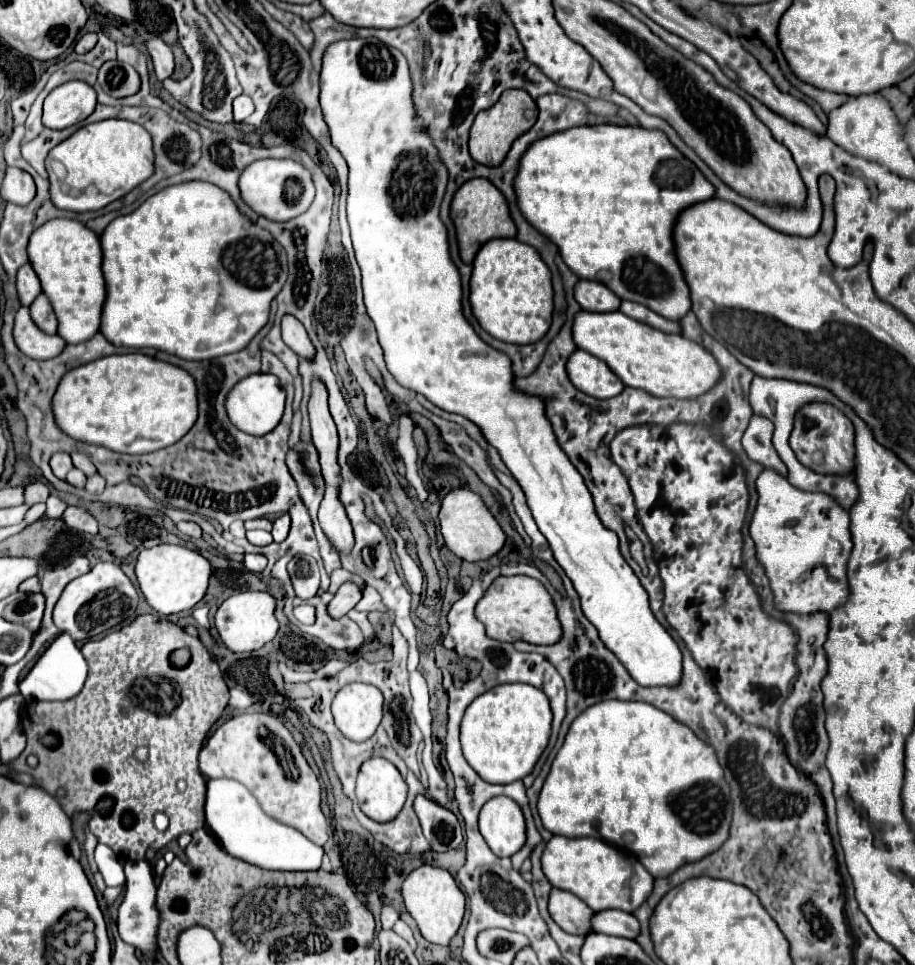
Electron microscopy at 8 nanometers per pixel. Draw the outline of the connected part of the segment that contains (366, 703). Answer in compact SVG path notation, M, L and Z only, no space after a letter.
M350 683L338 691L332 703L336 727L352 741L366 741L382 721L382 693L374 685Z

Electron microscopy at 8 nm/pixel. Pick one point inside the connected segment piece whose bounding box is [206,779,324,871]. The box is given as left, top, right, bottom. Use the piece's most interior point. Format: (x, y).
(233, 815)

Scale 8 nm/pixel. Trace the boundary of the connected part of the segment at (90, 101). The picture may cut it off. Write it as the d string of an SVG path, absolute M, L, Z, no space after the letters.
M68 81L44 99L42 123L48 129L66 129L84 121L96 107L96 91L84 81Z

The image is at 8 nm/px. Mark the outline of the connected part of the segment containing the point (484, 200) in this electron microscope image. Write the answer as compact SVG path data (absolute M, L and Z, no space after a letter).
M470 179L458 189L452 201L452 219L458 233L460 257L468 265L474 261L476 253L486 241L496 237L516 237L516 225L510 217L510 209L504 195L486 179Z

